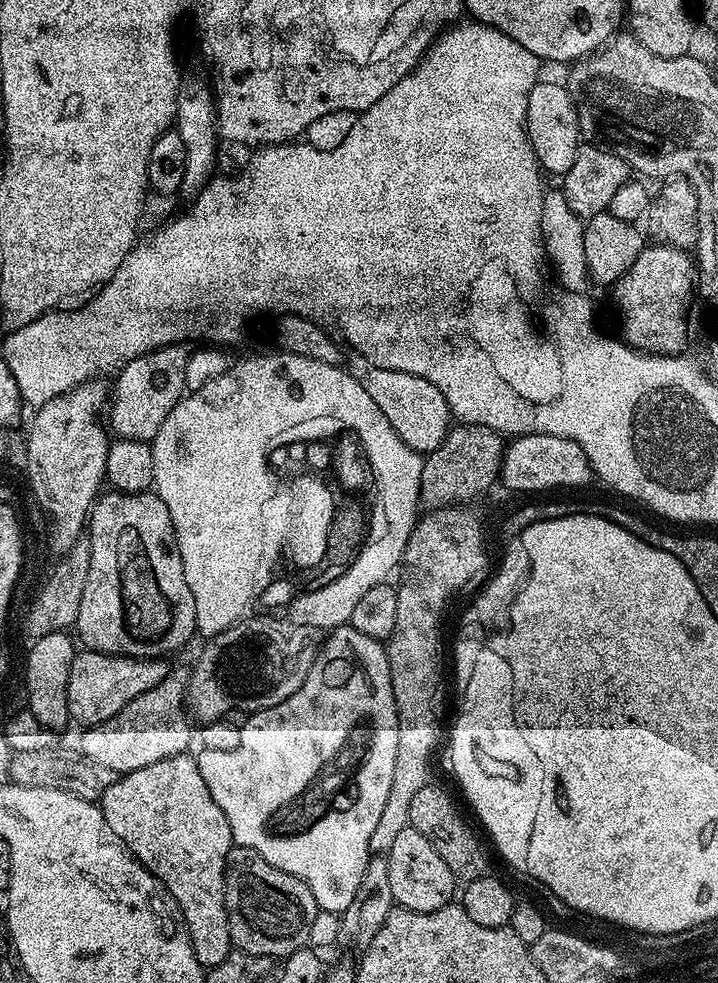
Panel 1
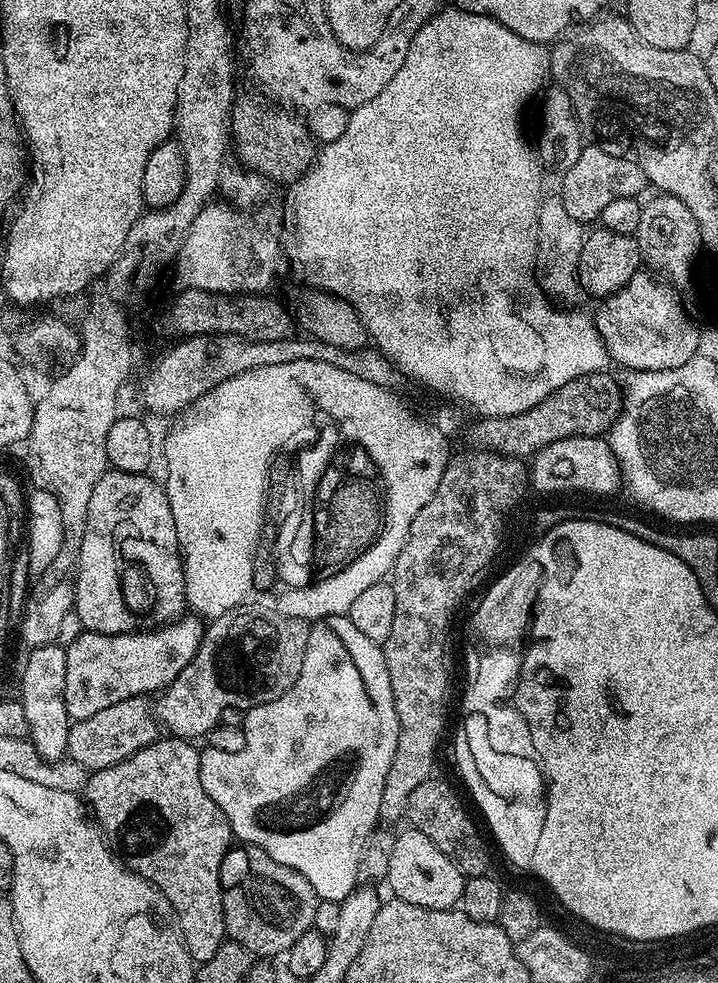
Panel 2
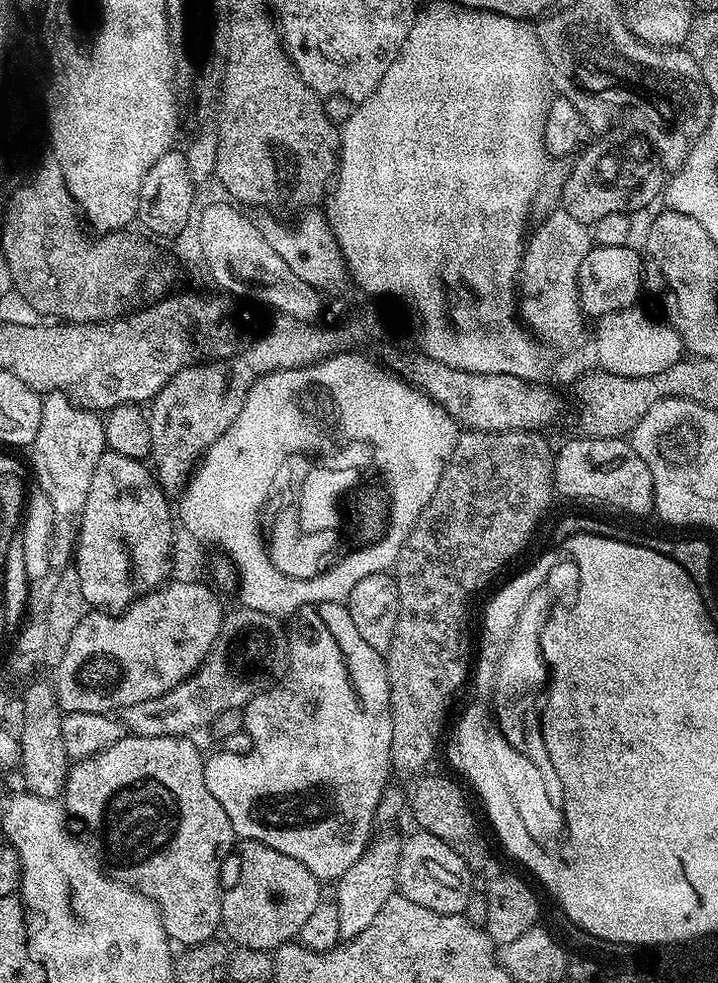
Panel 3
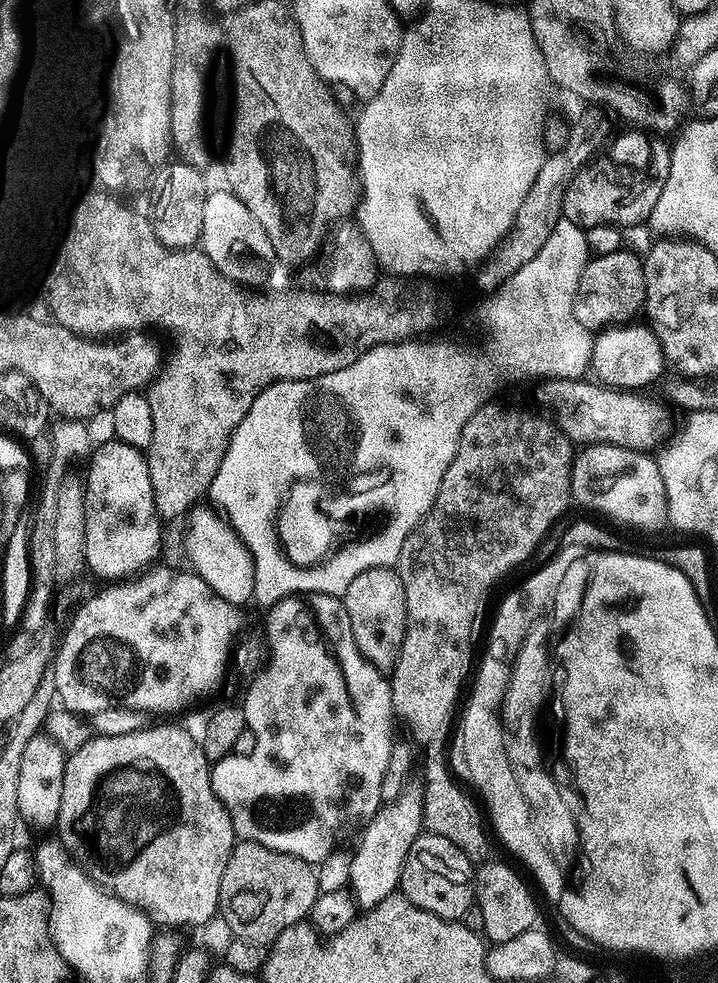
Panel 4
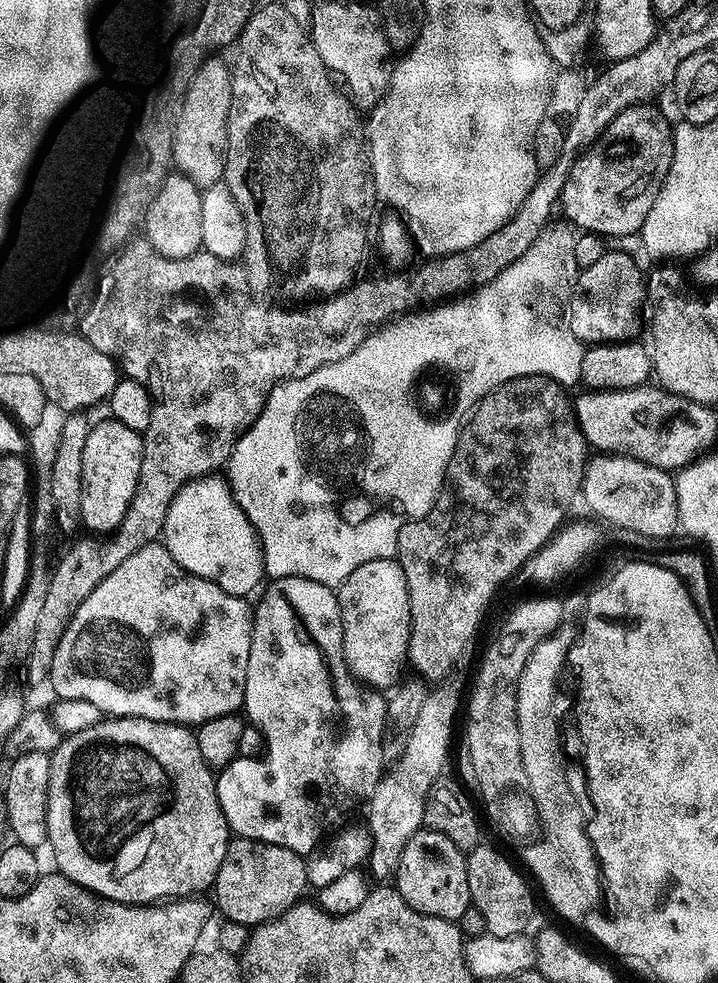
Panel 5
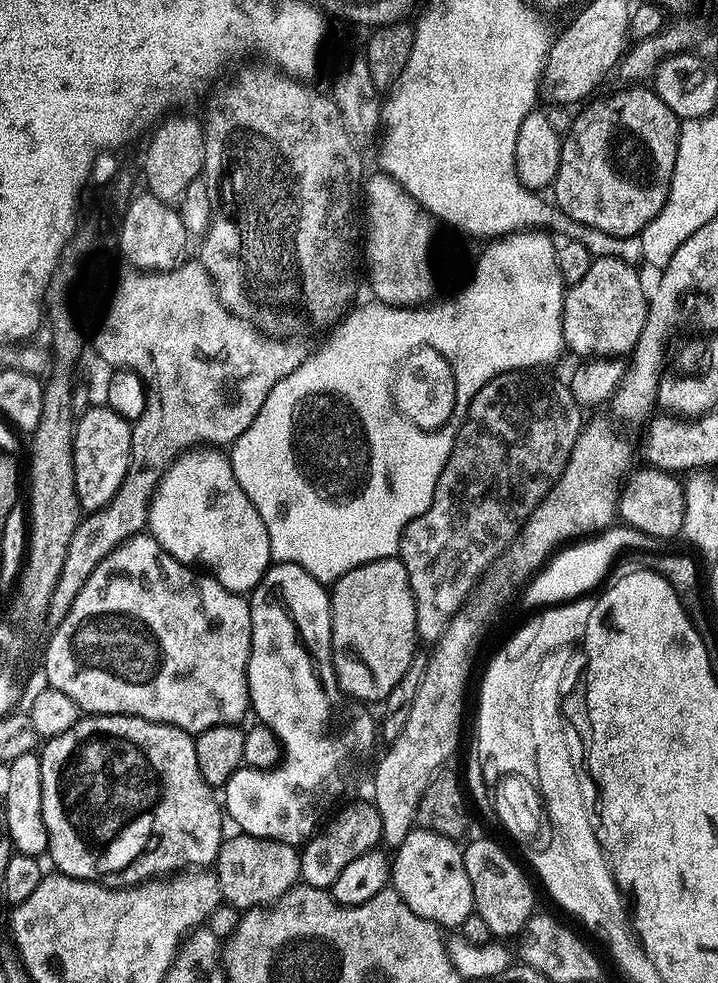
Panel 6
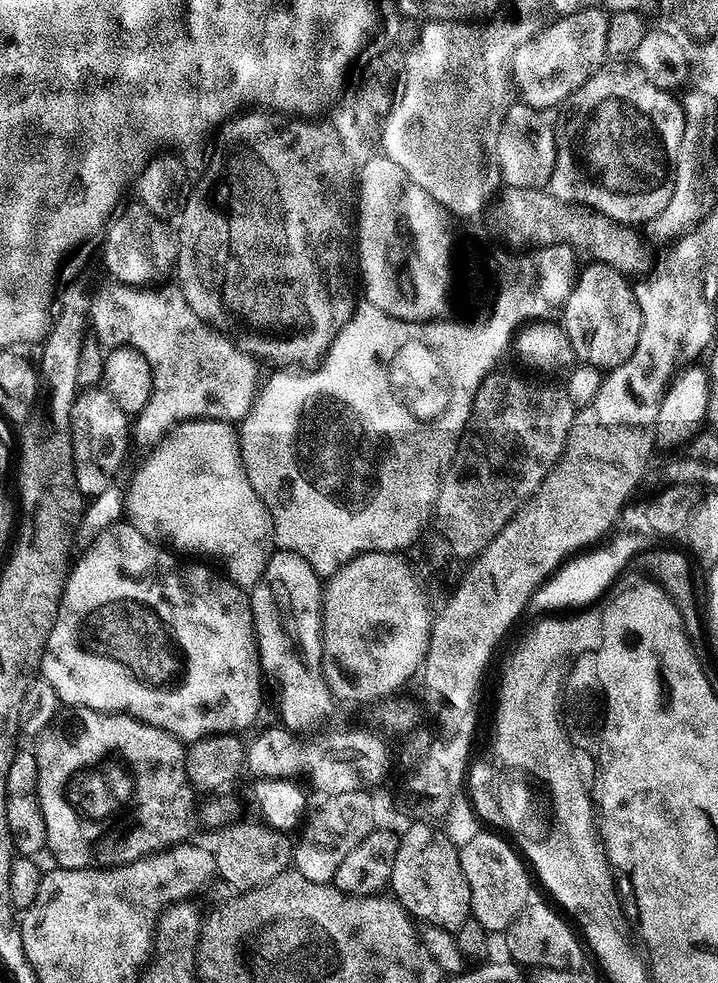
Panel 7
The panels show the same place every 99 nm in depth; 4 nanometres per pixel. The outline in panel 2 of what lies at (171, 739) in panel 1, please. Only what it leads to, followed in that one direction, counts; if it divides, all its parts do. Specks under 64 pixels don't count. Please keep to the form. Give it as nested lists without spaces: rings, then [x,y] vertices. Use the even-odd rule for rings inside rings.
[[[148,696],[126,698],[122,702],[114,702],[114,706],[106,710],[98,710],[98,714],[90,714],[90,718],[71,721],[66,738],[67,759],[97,772],[130,758],[138,750],[161,739],[162,725],[153,705],[151,708],[148,702]]]

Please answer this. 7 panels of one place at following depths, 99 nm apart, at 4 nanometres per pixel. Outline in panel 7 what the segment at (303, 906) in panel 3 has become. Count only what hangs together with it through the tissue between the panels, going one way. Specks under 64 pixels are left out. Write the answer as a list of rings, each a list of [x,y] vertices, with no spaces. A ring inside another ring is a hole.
[[[229,823],[219,829],[220,836],[214,843],[216,854],[216,876],[224,879],[236,892],[245,892],[251,888],[261,888],[266,882],[278,878],[278,874],[289,871],[293,863],[293,841],[288,841],[289,833],[268,824]]]

